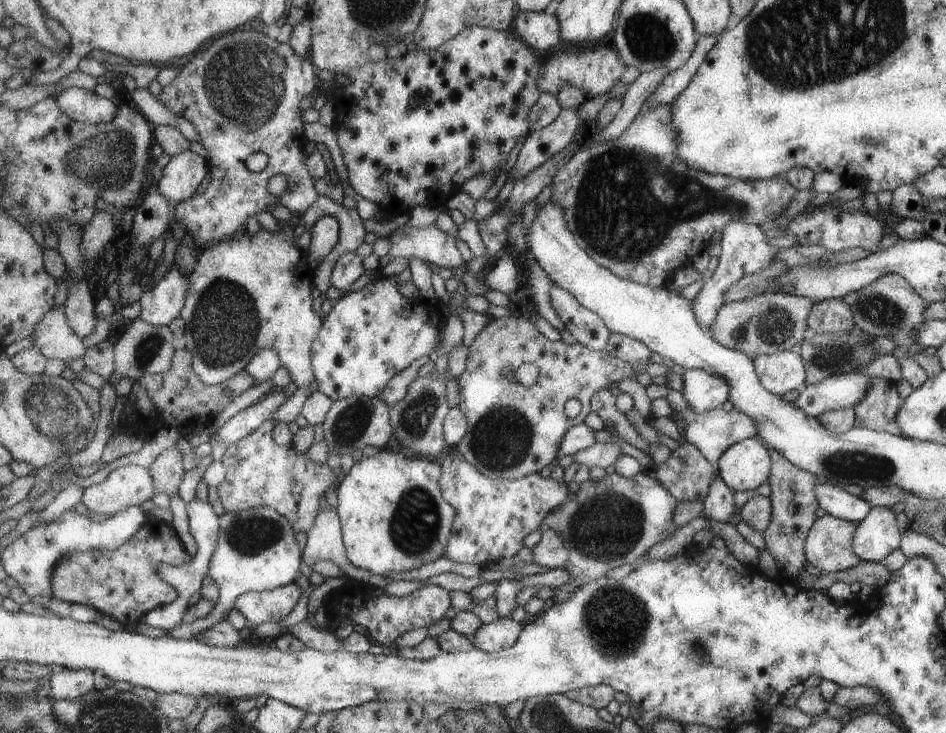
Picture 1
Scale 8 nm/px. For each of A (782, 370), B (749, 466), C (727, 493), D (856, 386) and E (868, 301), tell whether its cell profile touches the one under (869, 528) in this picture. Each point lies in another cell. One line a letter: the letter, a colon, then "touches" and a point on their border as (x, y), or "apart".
A: apart
B: apart
C: apart
D: apart
E: apart

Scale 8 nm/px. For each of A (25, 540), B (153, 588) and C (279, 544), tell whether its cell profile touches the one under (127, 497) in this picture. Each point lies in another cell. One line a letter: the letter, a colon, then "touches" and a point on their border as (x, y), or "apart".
A: touches (122, 510)
B: apart
C: apart

